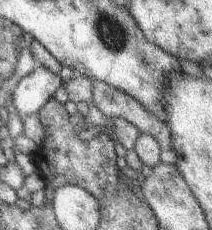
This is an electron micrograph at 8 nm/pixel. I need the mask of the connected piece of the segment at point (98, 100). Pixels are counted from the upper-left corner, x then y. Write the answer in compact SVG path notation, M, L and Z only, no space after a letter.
M91 80L91 103L106 118L124 119L130 123L139 133L150 135L158 145L159 162L166 165L174 165L174 151L170 147L170 131L156 115L146 111L136 99L133 99L106 83L99 80Z

